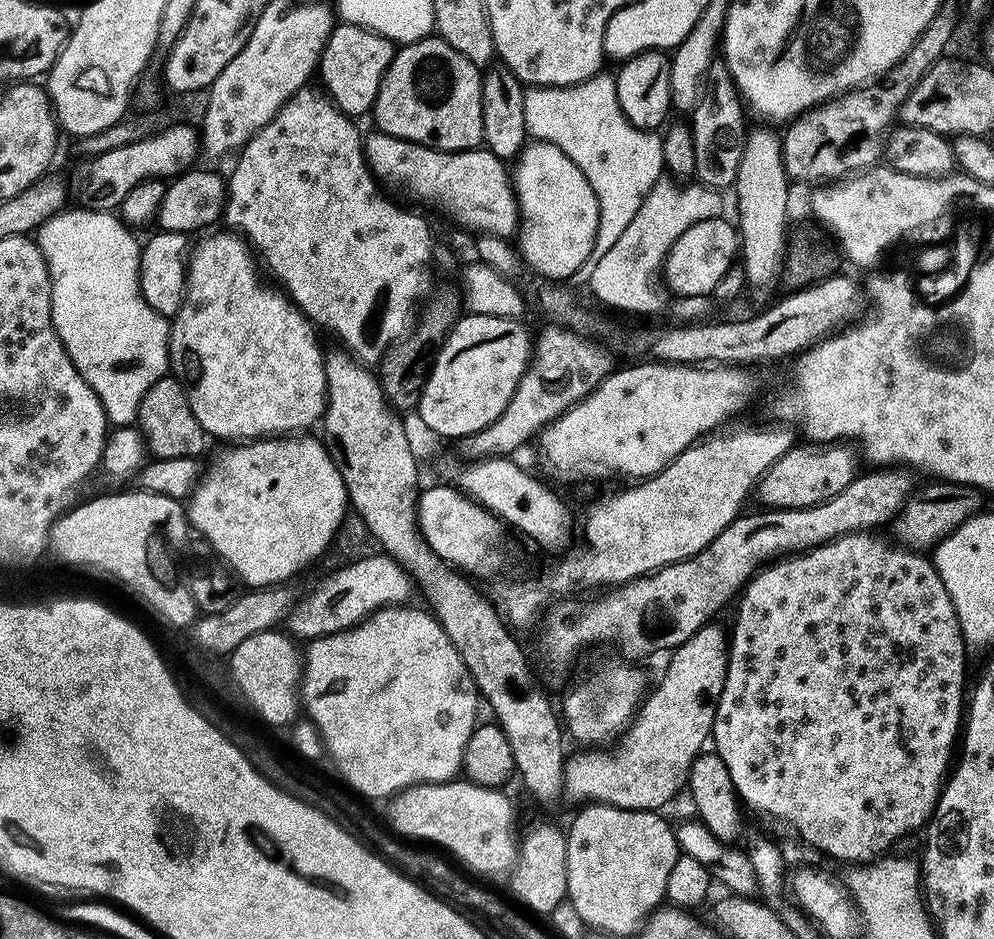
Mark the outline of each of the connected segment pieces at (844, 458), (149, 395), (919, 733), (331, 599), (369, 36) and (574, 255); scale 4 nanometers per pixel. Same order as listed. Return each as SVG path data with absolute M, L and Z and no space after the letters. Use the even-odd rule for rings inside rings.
M832 444L827 450L807 452L800 446L794 446L775 466L768 469L759 481L759 491L770 494L777 505L785 508L804 508L828 501L828 498L843 495L844 490L856 477L856 462L853 452L844 444ZM773 485L776 490L773 491Z
M167 374L145 390L135 423L144 437L147 451L151 455L153 452L157 461L196 458L204 448L206 433L200 429L198 418L194 418L190 410L185 385L175 375Z
M852 530L848 534L789 555L784 558L789 560L765 572L757 571L743 587L738 596L740 609L736 612L736 625L732 632L730 628L728 672L724 675L720 699L716 701L710 740L716 743L714 750L725 763L745 809L753 808L772 820L781 820L780 832L784 836L796 835L802 843L836 860L849 860L849 865L868 866L883 857L883 852L894 847L907 832L916 832L920 827L921 831L935 813L966 720L966 645L950 594L935 563L924 557L927 555L895 543L887 544L882 537L876 536L880 534L868 530Z
M365 555L355 562L345 563L348 565L341 572L334 573L317 586L316 593L308 604L309 610L312 611L312 624L317 628L317 633L328 634L331 628L344 632L347 628L355 628L380 608L404 606L409 603L408 595L412 590L414 592L413 581L391 556L379 555Z
M337 23L322 50L318 78L323 91L347 116L361 118L376 107L378 90L382 86L384 71L390 66L398 51L390 38L371 32L357 24Z
M543 142L525 143L523 150L514 161L514 171L511 173L516 202L520 206L521 221L518 225L518 251L523 263L528 264L540 276L549 276L549 281L564 282L567 276L572 276L581 267L587 265L590 258L590 250L594 250L594 234L598 234L598 198L594 190L590 190L590 182L558 150L558 146Z

